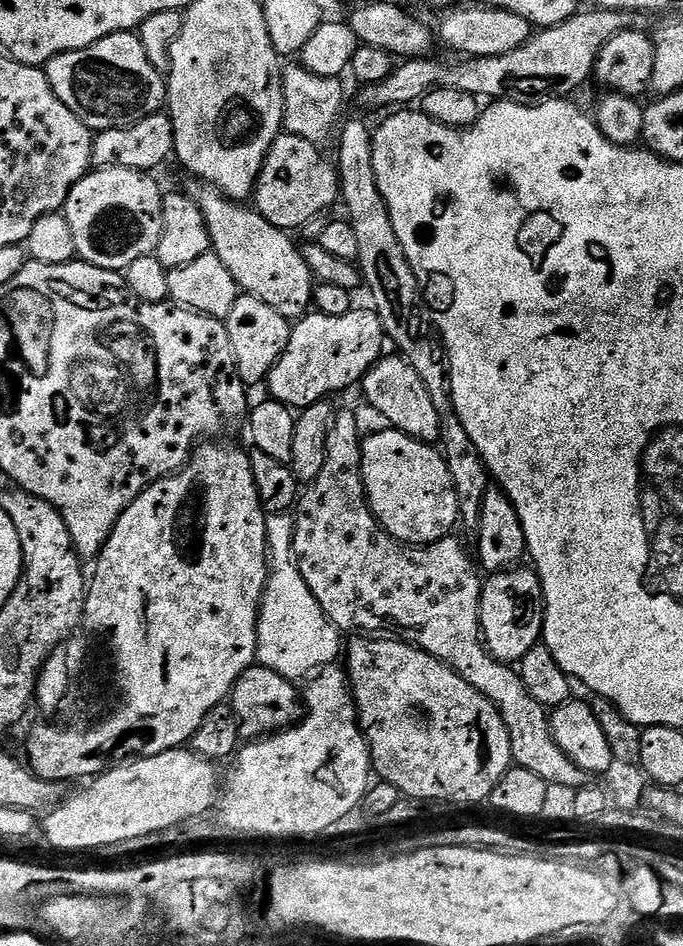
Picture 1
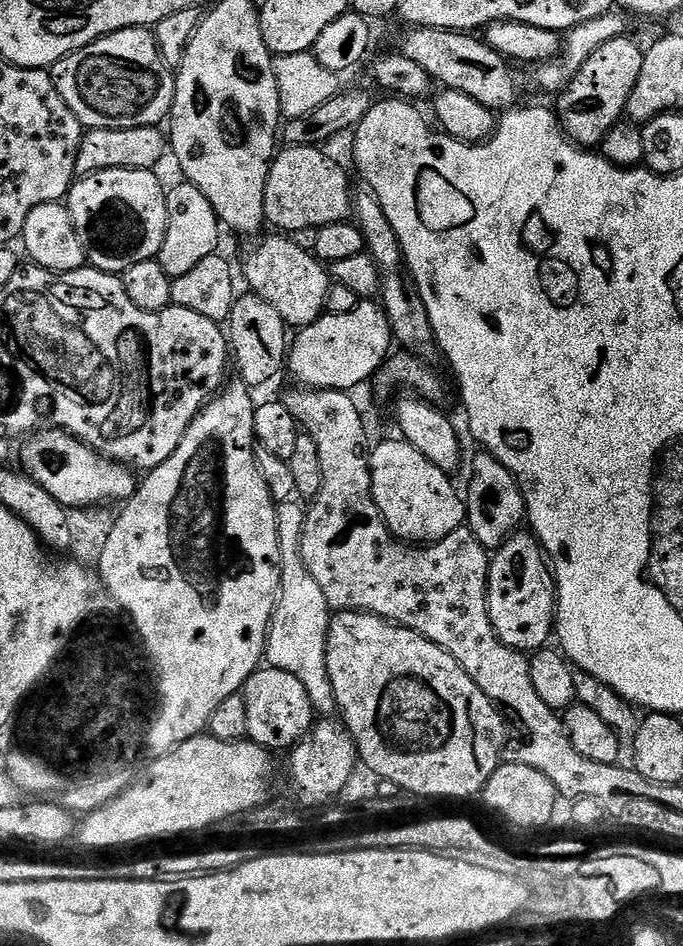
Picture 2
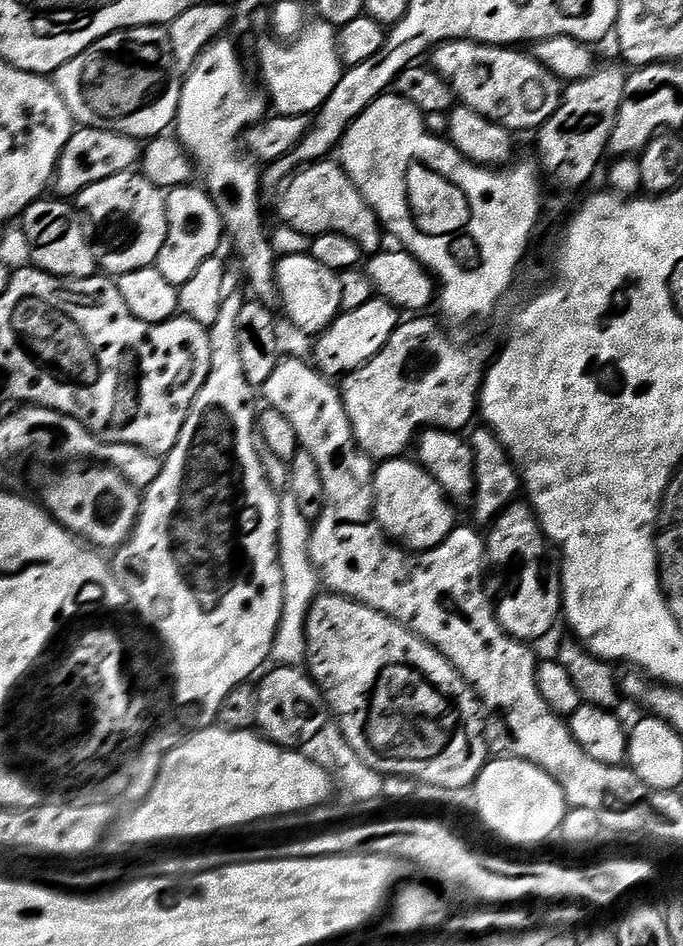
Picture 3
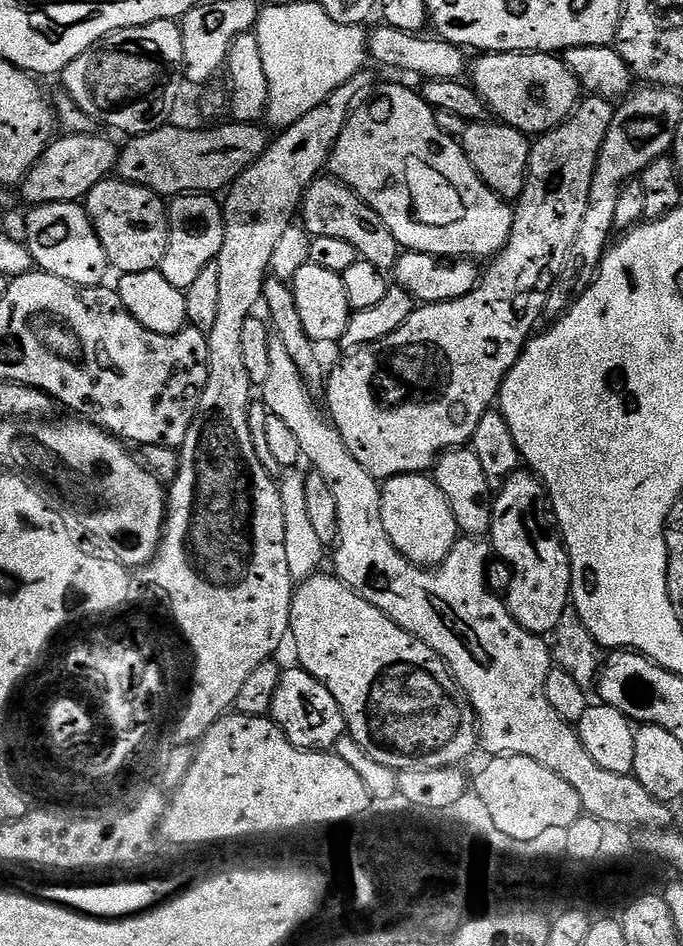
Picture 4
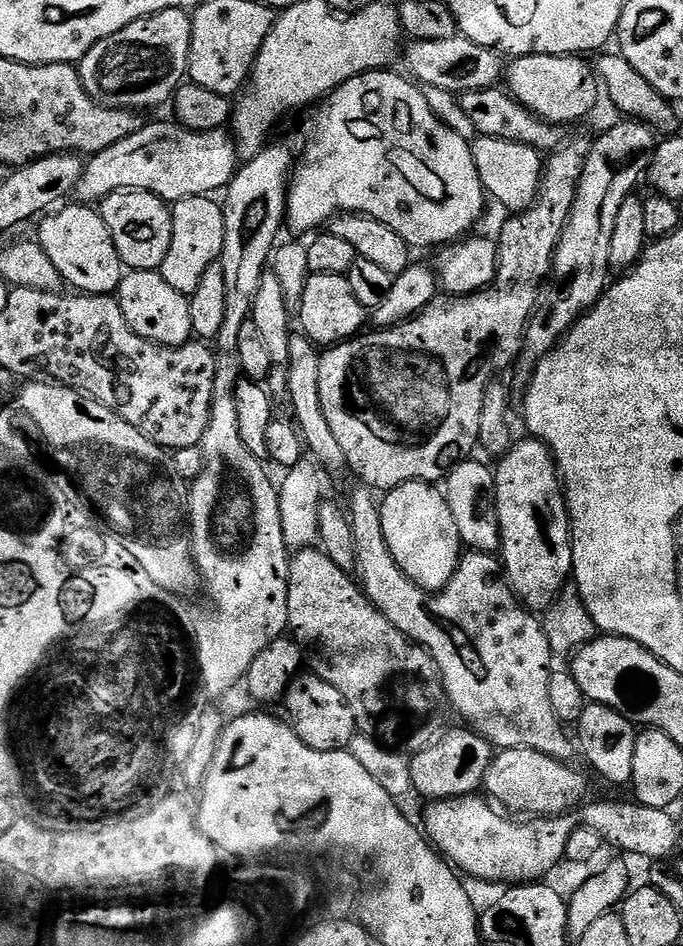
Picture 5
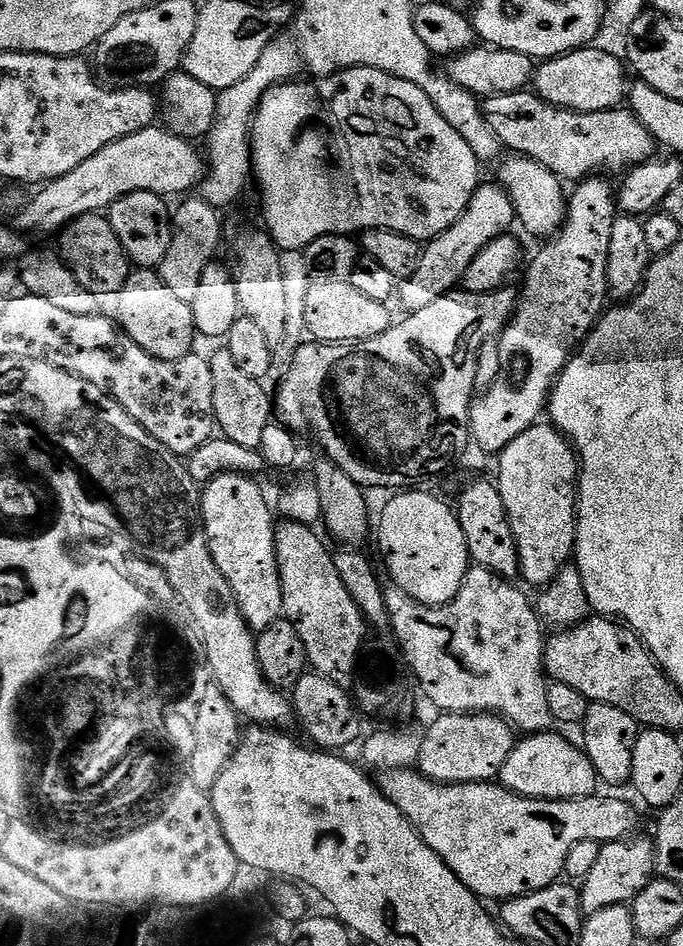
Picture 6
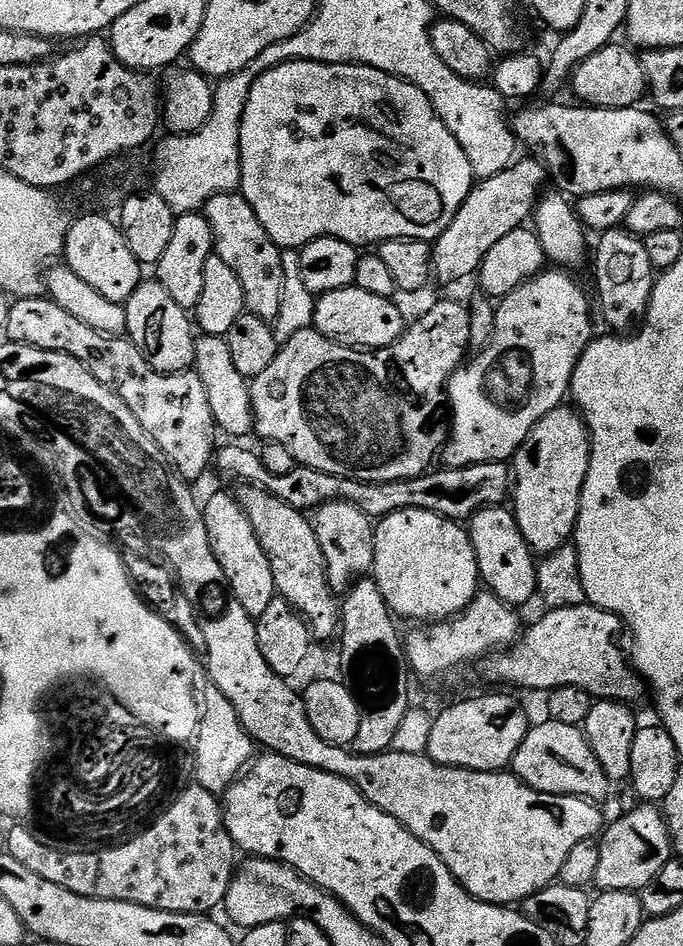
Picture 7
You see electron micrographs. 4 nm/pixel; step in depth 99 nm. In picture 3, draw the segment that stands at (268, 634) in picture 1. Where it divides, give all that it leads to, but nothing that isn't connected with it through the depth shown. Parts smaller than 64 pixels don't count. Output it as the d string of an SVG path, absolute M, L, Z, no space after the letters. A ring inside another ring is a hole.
M290 494L280 496L280 517L278 518L278 546L280 547L280 565L282 566L282 582L284 583L284 601L282 602L282 618L278 626L278 634L274 638L271 659L280 666L300 666L308 659L308 643L306 642L306 622L312 603L321 595L320 575L316 572L314 562L310 558L310 538L312 524L298 510L298 502Z

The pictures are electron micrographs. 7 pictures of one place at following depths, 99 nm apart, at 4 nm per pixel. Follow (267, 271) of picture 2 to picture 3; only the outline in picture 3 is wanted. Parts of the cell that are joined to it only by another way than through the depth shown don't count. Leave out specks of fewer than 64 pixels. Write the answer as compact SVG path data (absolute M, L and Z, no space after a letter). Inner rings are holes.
M310 254L301 256L280 256L276 262L276 281L280 290L280 308L288 320L309 338L327 332L342 311L342 282L340 273L322 266Z

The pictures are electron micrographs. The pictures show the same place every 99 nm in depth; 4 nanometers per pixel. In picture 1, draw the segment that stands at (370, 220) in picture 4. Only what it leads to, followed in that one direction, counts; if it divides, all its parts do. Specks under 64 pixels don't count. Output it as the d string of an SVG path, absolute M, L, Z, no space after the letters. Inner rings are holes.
M281 134L270 146L260 177L256 180L254 193L255 211L260 212L266 222L285 230L300 230L308 219L327 213L335 204L337 207L340 200L340 173L336 171L335 163L329 157L327 160L316 148L319 147L313 141L287 134Z

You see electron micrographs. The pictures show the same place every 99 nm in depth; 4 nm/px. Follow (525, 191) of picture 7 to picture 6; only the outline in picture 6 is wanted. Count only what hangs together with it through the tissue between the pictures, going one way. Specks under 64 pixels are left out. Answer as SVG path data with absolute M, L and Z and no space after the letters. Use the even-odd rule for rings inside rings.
M482 184L476 189L463 211L454 223L442 234L423 245L422 255L418 262L418 270L398 288L398 301L411 314L430 306L438 298L448 295L463 281L466 270L470 270L470 262L478 258L480 251L494 238L505 235L515 223L513 203L504 189L499 185Z

